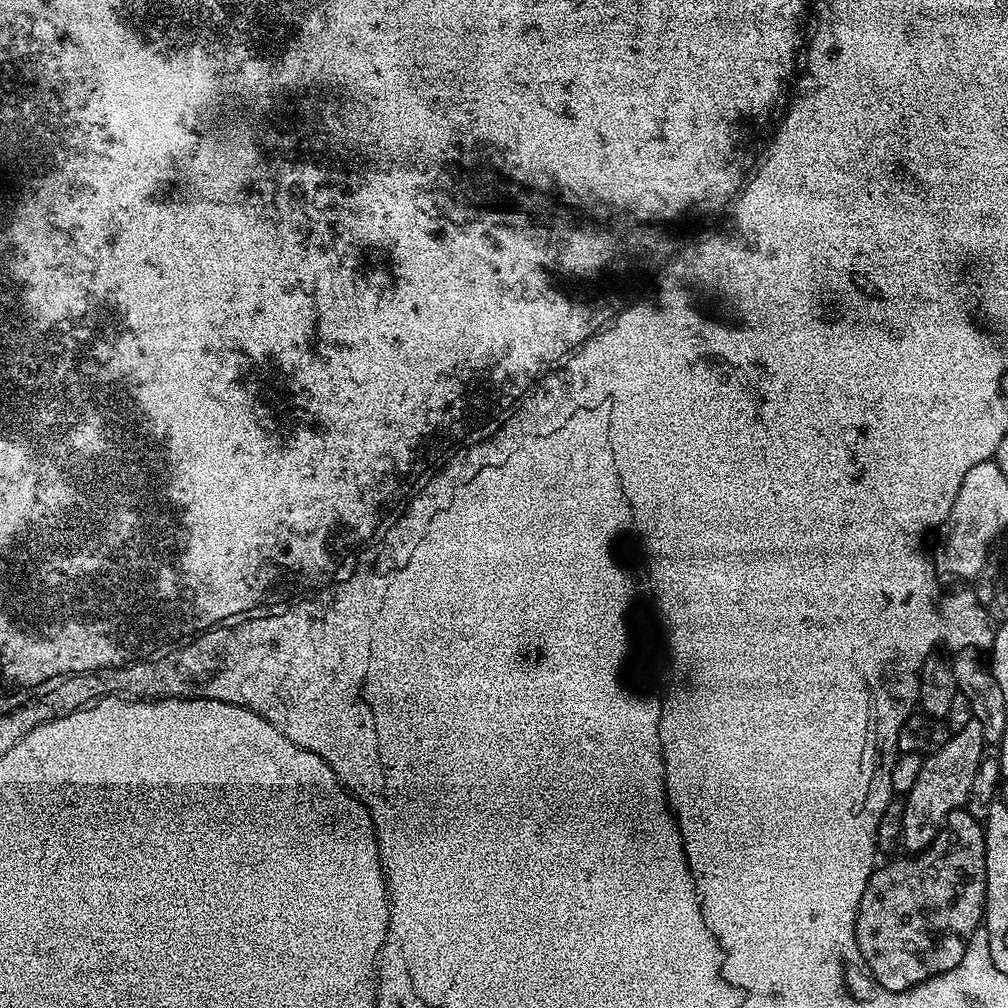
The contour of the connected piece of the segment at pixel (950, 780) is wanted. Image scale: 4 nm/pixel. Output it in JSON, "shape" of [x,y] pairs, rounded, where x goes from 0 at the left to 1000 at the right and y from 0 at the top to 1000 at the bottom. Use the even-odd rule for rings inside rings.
{"shape":[[[963,714],[940,731],[938,740],[935,744],[917,751],[915,764],[911,764],[911,776],[907,776],[905,783],[896,791],[897,807],[895,808],[895,823],[892,836],[897,837],[897,845],[908,847],[916,845],[924,837],[928,829],[937,820],[937,813],[946,805],[955,803],[964,788],[966,772],[972,768],[978,739],[974,720],[968,714]]]}

